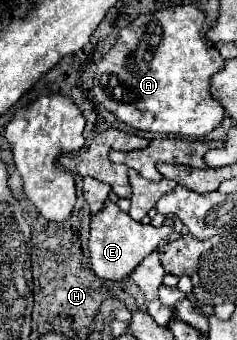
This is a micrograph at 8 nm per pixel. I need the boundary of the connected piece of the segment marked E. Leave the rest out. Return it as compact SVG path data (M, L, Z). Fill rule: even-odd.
M108 199L104 207L96 215L92 215L92 223L90 223L88 249L90 249L92 271L102 279L122 281L142 263L144 257L156 251L162 241L168 241L172 231L174 229L168 225L154 227L154 225L144 225L140 221L134 221L130 219L128 213L124 213L116 203Z

